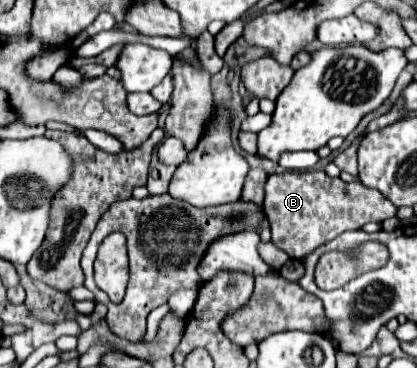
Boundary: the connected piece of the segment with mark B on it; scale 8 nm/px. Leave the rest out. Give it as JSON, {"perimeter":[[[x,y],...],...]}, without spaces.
{"perimeter":[[[286,171],[282,175],[274,173],[266,181],[266,197],[264,197],[264,211],[272,227],[272,243],[286,251],[292,259],[304,259],[310,255],[316,247],[332,241],[336,235],[350,231],[350,229],[362,229],[362,225],[370,221],[382,223],[388,217],[396,215],[396,207],[378,191],[364,187],[360,181],[344,183],[342,179],[332,179],[324,171]]]}

